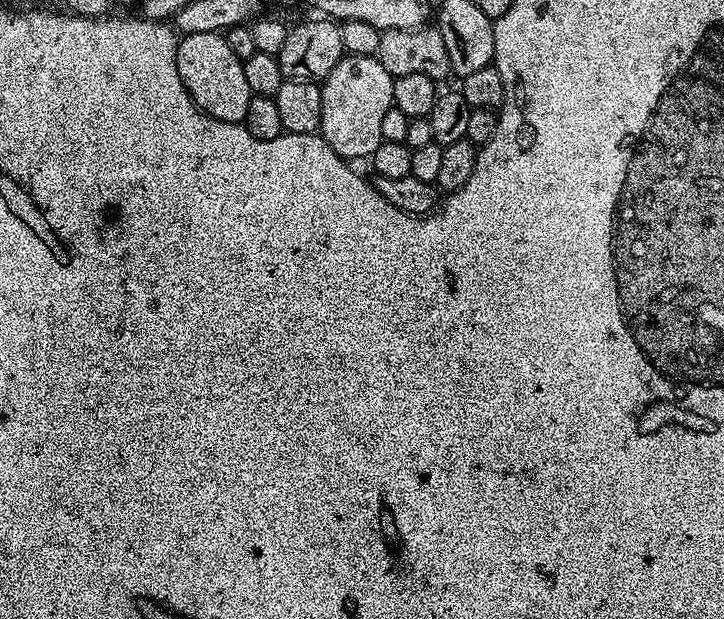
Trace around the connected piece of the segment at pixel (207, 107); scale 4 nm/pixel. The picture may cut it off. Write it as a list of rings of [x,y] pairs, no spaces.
[[[211,32],[180,36],[176,45],[176,57],[178,74],[199,111],[207,112],[222,122],[244,123],[253,92],[246,82],[244,61],[228,45],[227,35]]]

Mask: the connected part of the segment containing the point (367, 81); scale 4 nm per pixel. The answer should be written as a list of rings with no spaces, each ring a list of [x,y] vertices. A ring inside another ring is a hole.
[[[345,55],[337,65],[330,70],[320,84],[322,94],[322,122],[319,135],[324,141],[345,160],[357,162],[363,158],[371,158],[374,150],[386,138],[384,119],[388,111],[393,111],[392,95],[394,77],[382,66],[375,56]]]

